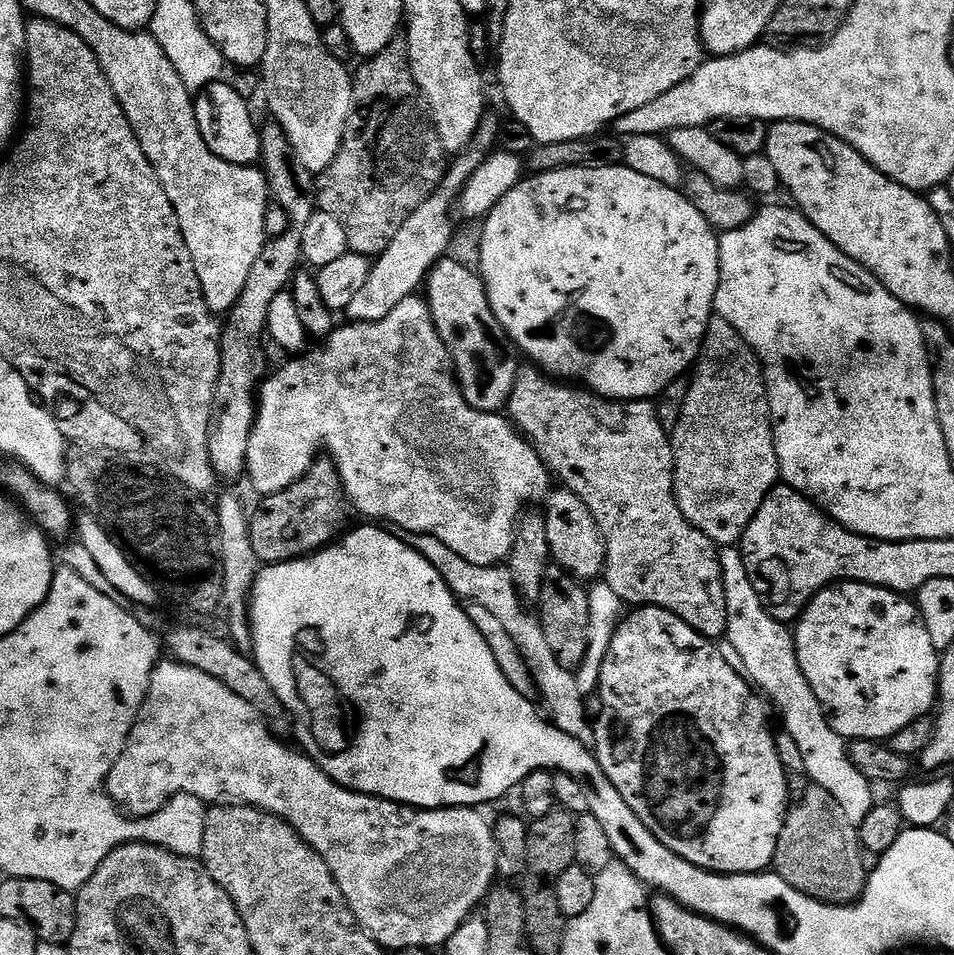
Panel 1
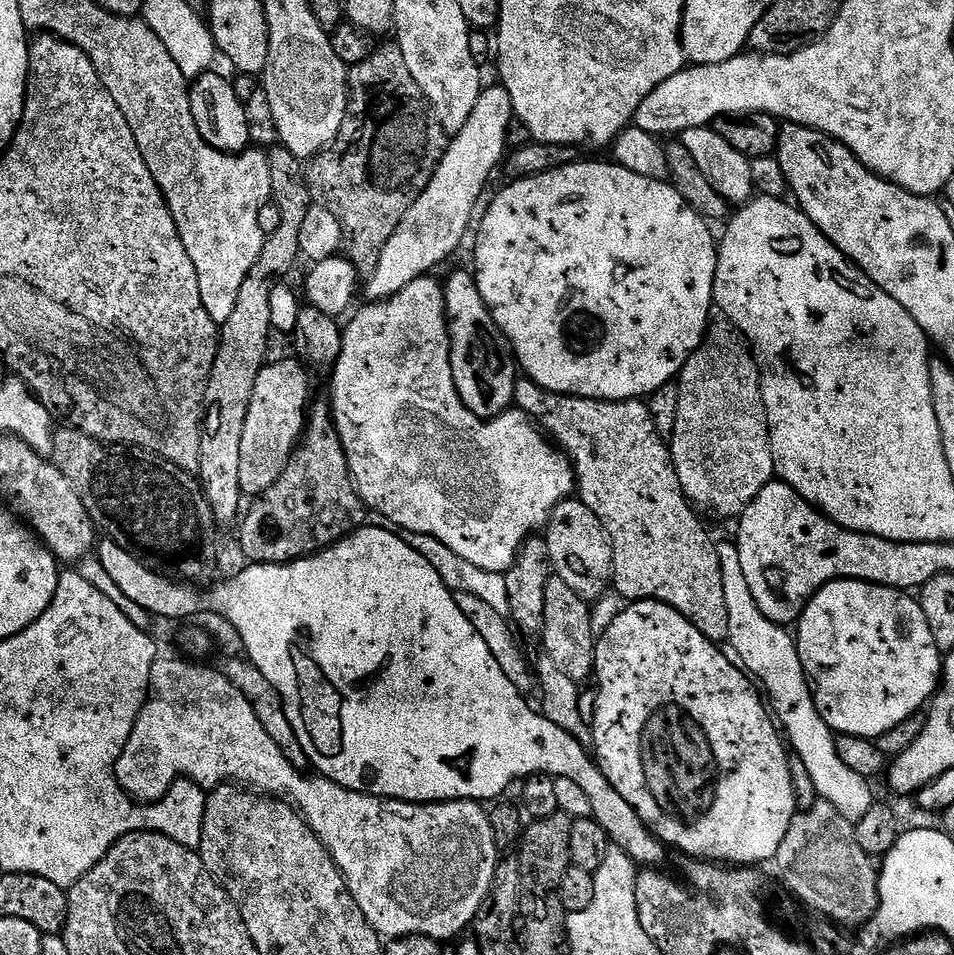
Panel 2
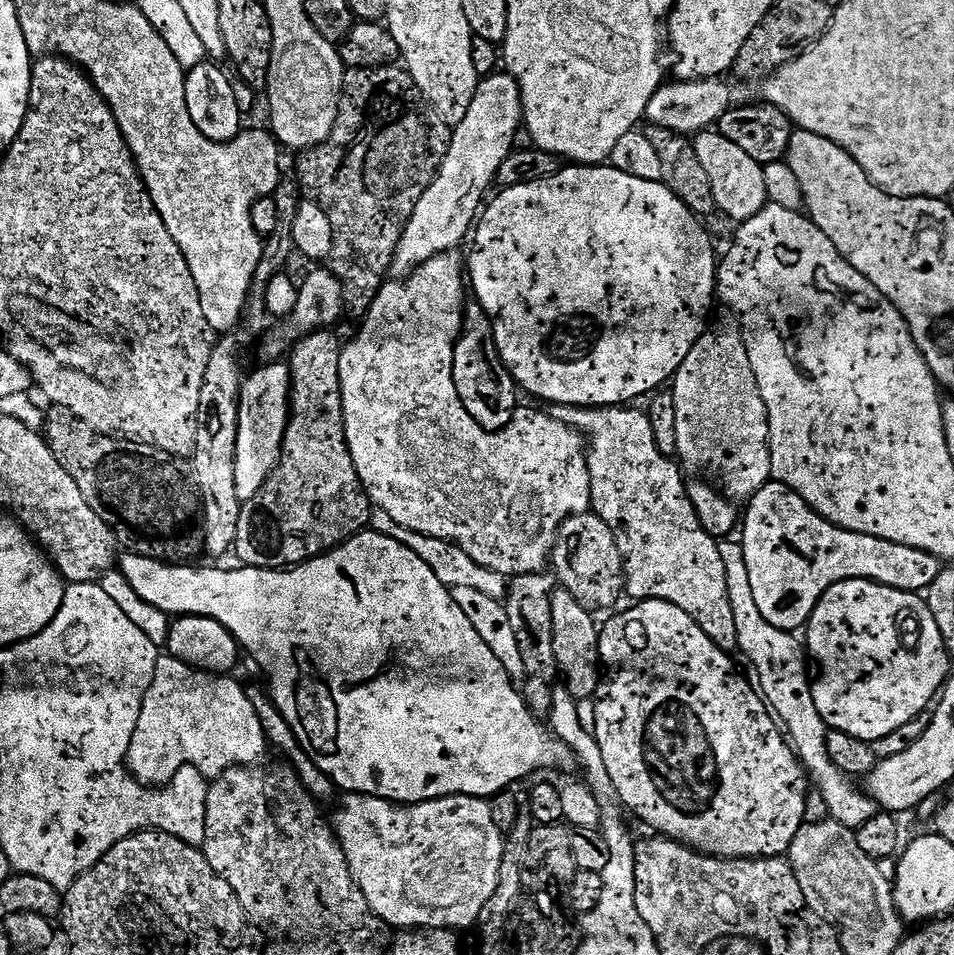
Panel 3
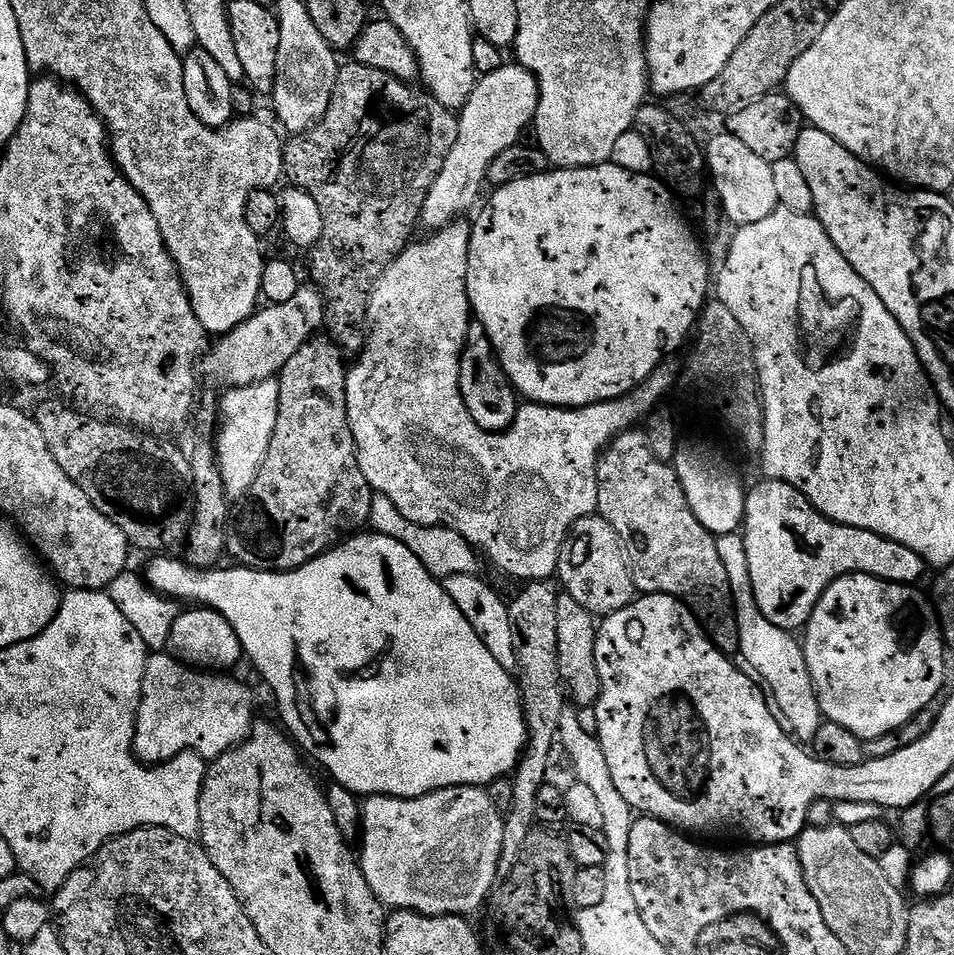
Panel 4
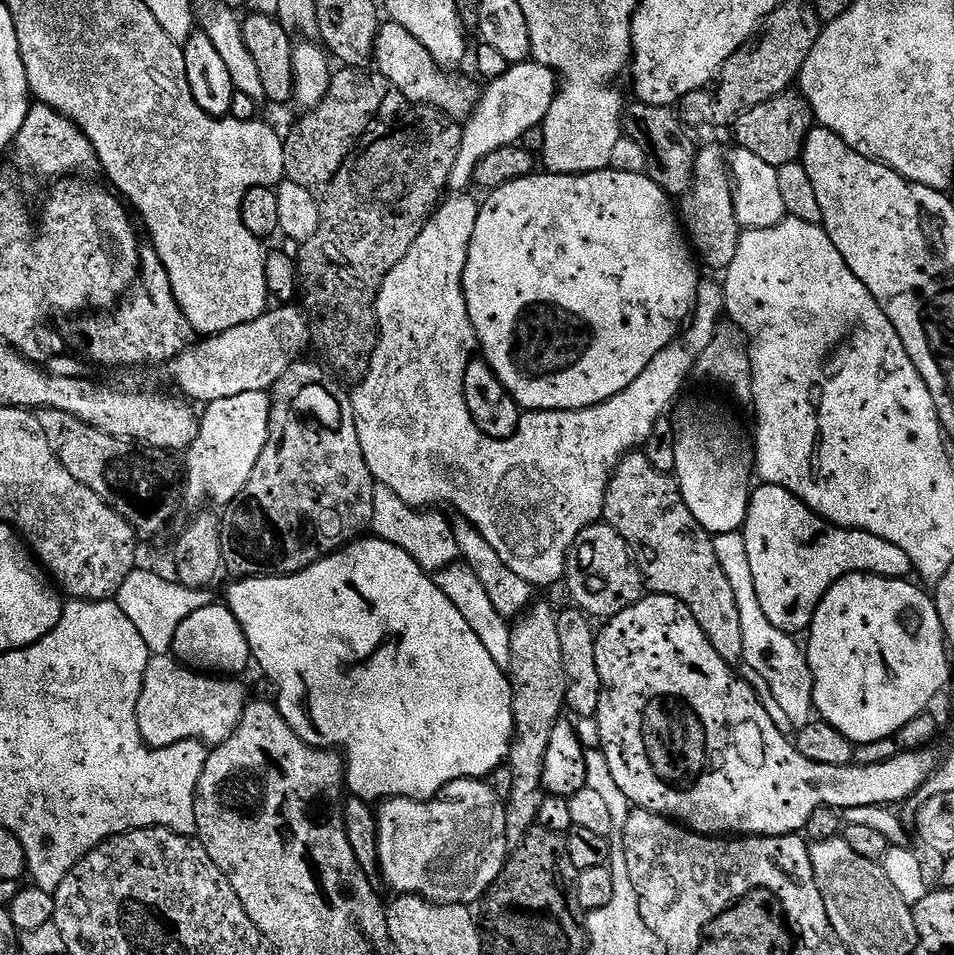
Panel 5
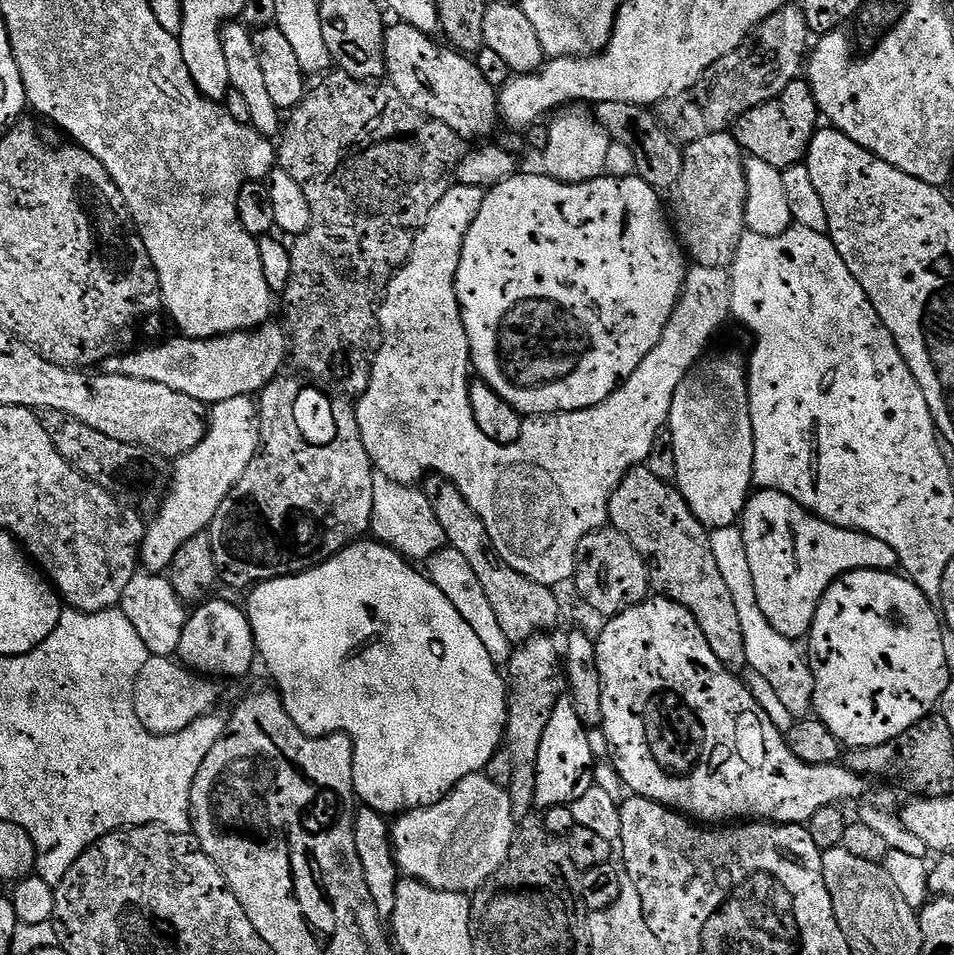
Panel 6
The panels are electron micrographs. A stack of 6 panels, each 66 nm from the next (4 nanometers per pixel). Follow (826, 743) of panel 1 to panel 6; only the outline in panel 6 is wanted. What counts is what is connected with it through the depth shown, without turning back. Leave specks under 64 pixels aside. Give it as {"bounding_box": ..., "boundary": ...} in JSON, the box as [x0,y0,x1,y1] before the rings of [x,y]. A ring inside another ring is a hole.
{"bounding_box":[710,527,814,718],"boundary":[[[739,527],[713,528],[710,532],[710,550],[714,550],[714,562],[718,562],[718,571],[726,586],[730,589],[730,598],[738,609],[738,626],[742,626],[742,638],[746,642],[748,667],[753,668],[770,682],[779,700],[790,710],[795,718],[804,718],[813,711],[814,678],[812,669],[803,651],[798,649],[797,641],[786,638],[766,622],[762,606],[758,606],[758,594],[754,594],[754,577],[750,574],[750,562],[746,562],[744,534]]]}

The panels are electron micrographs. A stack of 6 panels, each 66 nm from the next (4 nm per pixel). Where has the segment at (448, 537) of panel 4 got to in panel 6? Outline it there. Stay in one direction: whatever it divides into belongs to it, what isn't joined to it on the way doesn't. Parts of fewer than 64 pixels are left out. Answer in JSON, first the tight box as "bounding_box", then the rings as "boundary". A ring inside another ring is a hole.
{"bounding_box":[370,474,446,562],"boundary":[[[379,474],[374,478],[374,510],[370,532],[379,543],[394,549],[412,562],[427,562],[446,544],[442,522],[438,522],[438,514],[434,514],[432,504],[423,491],[419,487],[399,484]]]}

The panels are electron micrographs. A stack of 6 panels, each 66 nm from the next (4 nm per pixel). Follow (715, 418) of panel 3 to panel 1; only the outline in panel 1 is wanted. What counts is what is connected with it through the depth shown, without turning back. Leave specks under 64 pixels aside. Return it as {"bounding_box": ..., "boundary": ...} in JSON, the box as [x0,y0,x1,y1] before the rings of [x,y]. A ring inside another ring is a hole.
{"bounding_box":[670,315,780,546],"boundary":[[[713,315],[712,321],[708,323],[708,333],[704,335],[704,347],[700,350],[694,371],[690,376],[686,402],[682,406],[682,418],[678,422],[678,426],[670,433],[670,439],[672,453],[676,459],[676,501],[682,514],[718,546],[735,545],[744,535],[746,526],[750,526],[754,514],[758,514],[762,502],[771,494],[772,489],[777,487],[780,480],[780,463],[776,457],[774,434],[772,433],[772,411],[768,405],[768,388],[764,384],[764,370],[760,367],[760,359],[756,357],[756,351],[741,338],[738,330],[734,330],[734,326],[730,326],[730,322],[726,322],[721,316]]]}

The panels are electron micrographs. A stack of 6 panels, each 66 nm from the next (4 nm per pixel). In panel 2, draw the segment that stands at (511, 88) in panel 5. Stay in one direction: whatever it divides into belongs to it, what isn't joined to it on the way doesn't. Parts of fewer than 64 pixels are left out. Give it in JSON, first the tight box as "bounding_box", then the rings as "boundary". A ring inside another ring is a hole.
{"bounding_box":[367,86,514,302],"boundary":[[[502,86],[487,89],[487,98],[481,98],[470,116],[470,122],[451,139],[430,182],[430,186],[410,206],[398,230],[386,242],[378,266],[367,277],[369,301],[383,302],[397,296],[420,276],[427,276],[444,259],[455,253],[456,247],[468,231],[472,211],[496,167],[501,167],[508,148],[508,128],[514,123],[510,94]]]}

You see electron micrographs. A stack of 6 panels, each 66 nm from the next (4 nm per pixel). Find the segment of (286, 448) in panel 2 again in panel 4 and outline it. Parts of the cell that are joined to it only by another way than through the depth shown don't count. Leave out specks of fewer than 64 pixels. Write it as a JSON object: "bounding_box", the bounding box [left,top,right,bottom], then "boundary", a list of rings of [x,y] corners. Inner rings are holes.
{"bounding_box":[216,378,280,502],"boundary":[[[273,378],[254,382],[253,385],[242,386],[241,388],[229,388],[222,396],[218,411],[220,422],[216,439],[216,460],[220,464],[220,473],[224,489],[228,495],[229,501],[240,502],[248,495],[250,486],[254,486],[254,478],[258,478],[258,470],[270,450],[270,438],[274,438],[274,426],[278,426],[278,394],[280,393],[280,381]]]}

